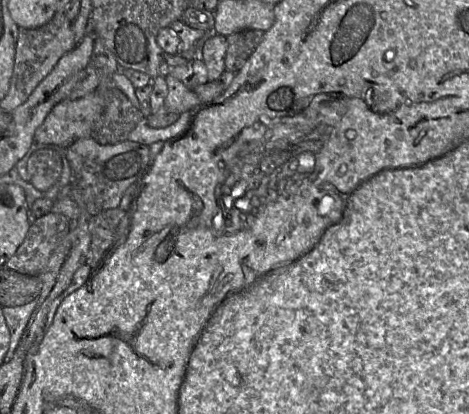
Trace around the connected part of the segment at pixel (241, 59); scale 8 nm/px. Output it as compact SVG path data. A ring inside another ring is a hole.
M241 30L226 37L225 70L236 73L246 63L264 37L262 30Z

